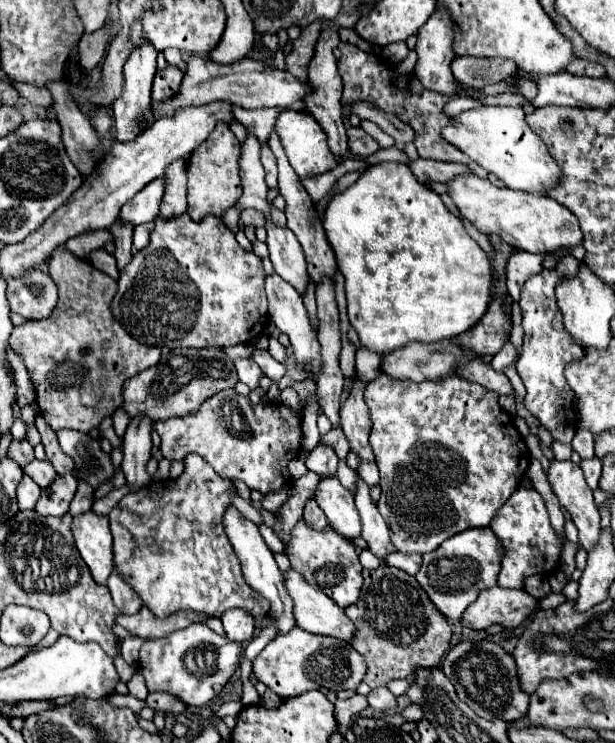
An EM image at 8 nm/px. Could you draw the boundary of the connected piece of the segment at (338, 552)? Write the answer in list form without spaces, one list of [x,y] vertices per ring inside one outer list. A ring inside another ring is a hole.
[[[299,519],[293,531],[289,533],[289,537],[283,539],[283,543],[285,543],[285,553],[291,561],[291,569],[301,573],[307,579],[307,583],[315,585],[317,589],[323,589],[333,601],[337,601],[341,609],[357,601],[359,589],[363,585],[363,575],[361,575],[363,565],[359,563],[357,551],[349,539],[341,537],[331,527],[319,531],[315,527],[309,527],[305,519]],[[321,571],[323,571],[323,585],[321,585]]]

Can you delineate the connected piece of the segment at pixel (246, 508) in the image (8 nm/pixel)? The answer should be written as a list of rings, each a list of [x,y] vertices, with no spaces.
[[[231,493],[231,503],[249,519],[249,521],[253,521],[253,523],[257,523],[257,525],[261,525],[263,521],[261,521],[261,515],[259,515],[259,511],[255,509],[255,507],[251,507],[245,499],[241,499],[241,495],[239,493]]]

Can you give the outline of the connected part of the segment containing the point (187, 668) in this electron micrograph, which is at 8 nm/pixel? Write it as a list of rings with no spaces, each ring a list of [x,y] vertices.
[[[195,623],[161,639],[147,639],[141,647],[139,671],[151,693],[163,691],[181,699],[189,707],[203,707],[223,691],[239,667],[241,651],[243,647],[239,643],[231,643],[225,635],[215,633],[203,623]]]

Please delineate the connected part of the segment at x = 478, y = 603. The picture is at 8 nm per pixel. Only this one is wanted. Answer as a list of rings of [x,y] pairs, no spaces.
[[[491,587],[465,609],[461,623],[471,629],[487,629],[493,623],[501,623],[507,629],[521,625],[537,609],[537,599],[525,589]]]

